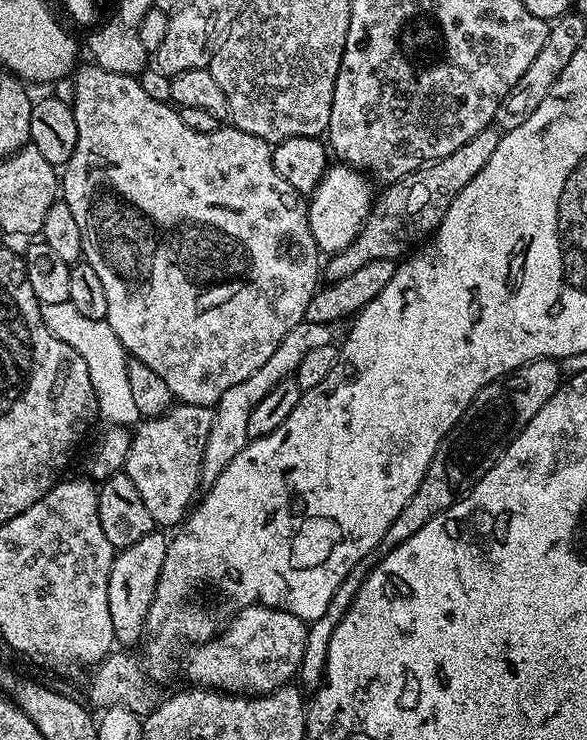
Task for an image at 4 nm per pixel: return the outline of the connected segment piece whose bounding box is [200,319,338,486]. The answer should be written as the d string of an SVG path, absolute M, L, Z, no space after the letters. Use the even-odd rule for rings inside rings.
M301 320L298 326L294 326L294 330L290 330L290 334L286 334L286 338L282 338L282 342L278 342L278 350L270 354L270 359L263 366L258 366L258 370L254 370L250 378L238 382L238 386L230 386L230 390L222 394L222 398L214 405L214 426L210 426L210 434L202 460L200 479L205 485L215 484L216 479L226 470L228 463L248 445L250 439L248 427L250 426L250 414L254 414L254 406L258 406L258 402L262 402L262 398L266 398L266 394L270 394L270 390L278 386L278 382L287 380L295 374L298 365L302 363L302 358L306 358L310 350L327 344L336 344L338 340L336 330L338 330L336 324Z

